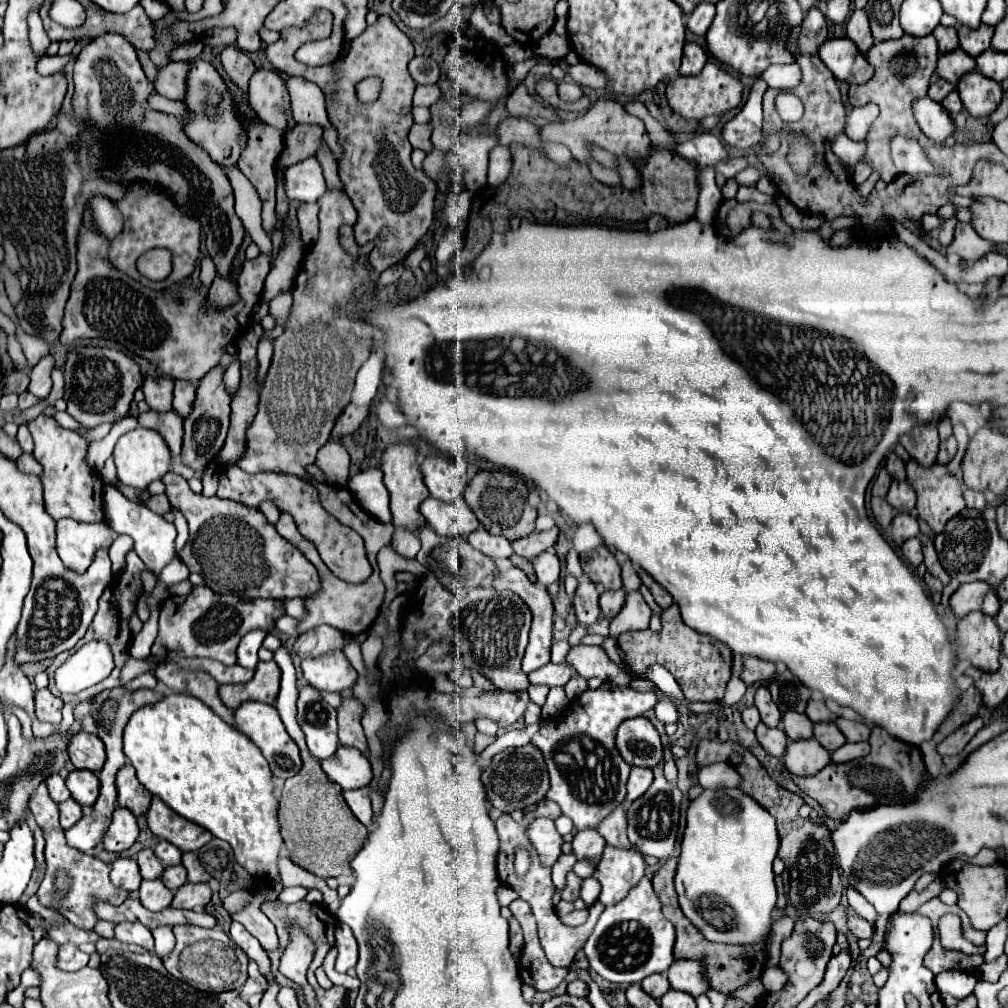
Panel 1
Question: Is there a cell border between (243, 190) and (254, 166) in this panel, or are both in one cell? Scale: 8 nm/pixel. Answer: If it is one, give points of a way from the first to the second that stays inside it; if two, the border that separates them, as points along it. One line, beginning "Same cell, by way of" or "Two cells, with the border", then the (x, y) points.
Two cells, with the border (237, 165), (244, 173), (244, 176), (256, 187), (257, 193), (260, 195), (263, 202), (262, 226), (269, 233)

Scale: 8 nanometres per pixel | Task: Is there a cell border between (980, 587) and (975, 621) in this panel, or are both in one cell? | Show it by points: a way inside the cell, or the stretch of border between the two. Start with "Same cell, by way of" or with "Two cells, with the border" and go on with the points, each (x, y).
Two cells, with the border (956, 620), (962, 619), (963, 617), (966, 617), (970, 612), (975, 611), (980, 611), (984, 614), (987, 614), (988, 616), (995, 617)

